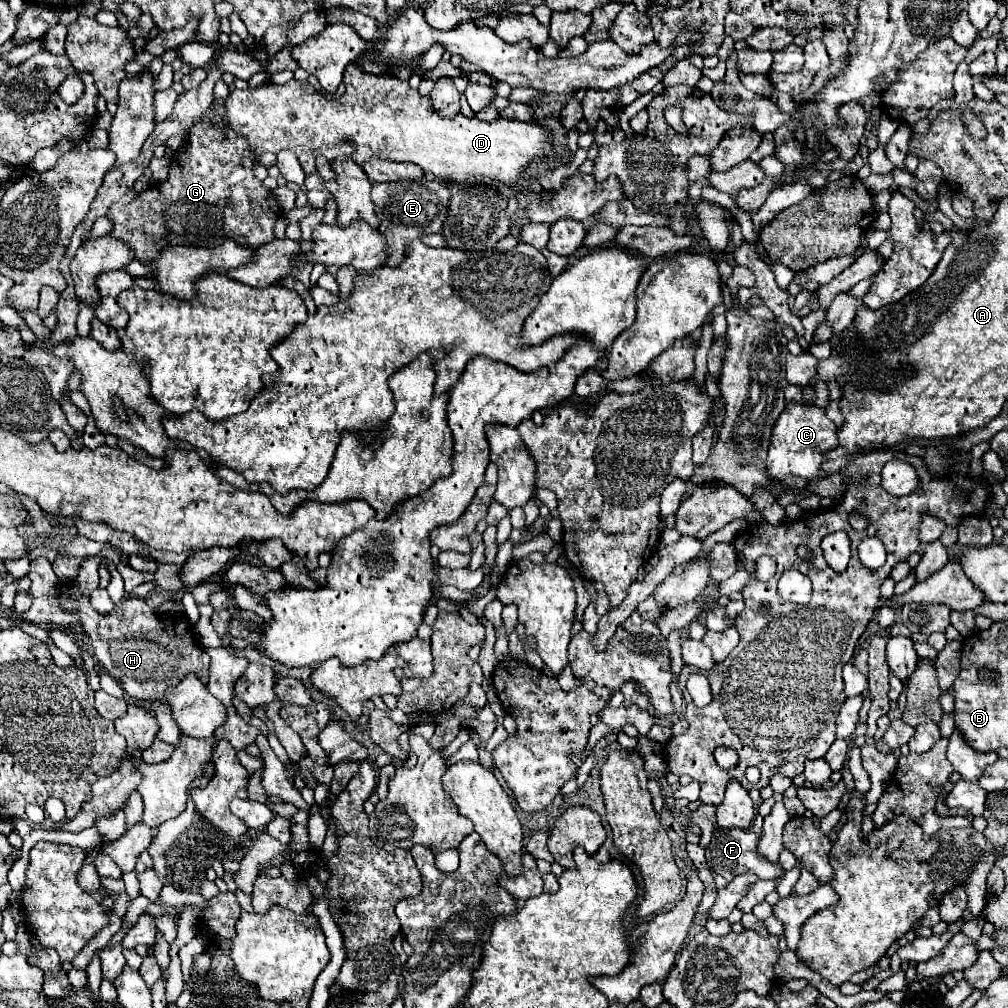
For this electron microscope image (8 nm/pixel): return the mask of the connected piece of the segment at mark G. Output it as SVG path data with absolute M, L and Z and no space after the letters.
M210 109L198 121L198 125L192 127L192 131L186 137L186 145L172 157L174 161L170 163L170 175L162 185L156 183L152 189L138 193L134 201L128 205L112 205L110 213L106 215L114 223L108 235L132 247L140 263L152 261L154 257L158 257L158 253L162 253L162 249L170 245L214 247L220 245L220 241L226 237L232 237L240 245L250 245L250 247L260 247L264 243L274 241L274 223L280 215L278 201L274 193L264 189L262 181L254 177L252 173L254 155L250 153L246 139L238 137L232 129L228 129L226 135L220 137L220 131L212 127L212 115L214 109Z

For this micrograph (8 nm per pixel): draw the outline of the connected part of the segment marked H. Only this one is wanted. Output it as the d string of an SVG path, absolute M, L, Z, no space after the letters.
M103 550L95 556L87 557L82 563L82 569L72 585L72 597L77 601L78 607L71 611L58 609L58 597L54 597L56 585L53 584L53 574L55 573L50 561L46 557L32 559L28 577L32 579L30 593L34 601L28 613L24 613L22 617L36 625L44 625L44 623L52 623L60 627L72 624L82 625L86 635L90 637L96 659L134 699L140 699L140 701L160 699L162 693L168 687L172 687L172 679L182 679L186 673L196 673L198 679L206 683L210 657L200 645L196 645L198 641L194 639L196 637L194 625L184 615L160 617L148 607L146 599L140 599L134 595L130 595L128 599L124 597L122 603L116 607L116 611L112 611L110 615L98 615L98 611L92 607L90 596L99 586L98 565L101 558L107 557L109 551Z

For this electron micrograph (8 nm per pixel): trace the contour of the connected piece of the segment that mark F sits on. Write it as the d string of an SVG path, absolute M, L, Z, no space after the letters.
M716 829L710 845L706 847L706 863L726 881L732 881L736 875L746 871L756 873L760 879L778 877L782 867L758 857L756 843L758 835L750 829Z

